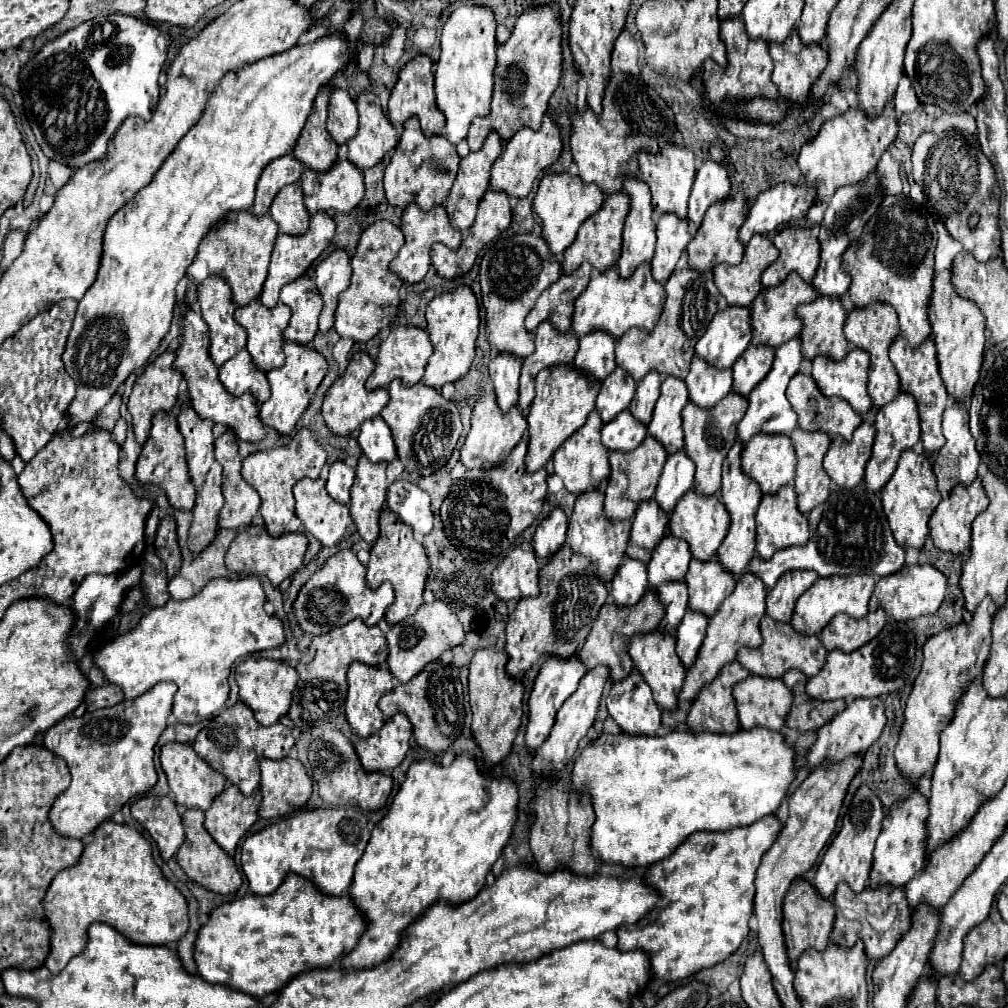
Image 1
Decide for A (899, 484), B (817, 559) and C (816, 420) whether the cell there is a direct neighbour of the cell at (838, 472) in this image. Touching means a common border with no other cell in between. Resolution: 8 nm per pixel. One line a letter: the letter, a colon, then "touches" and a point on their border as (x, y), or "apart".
A: apart
B: touches (847, 488)
C: touches (851, 435)

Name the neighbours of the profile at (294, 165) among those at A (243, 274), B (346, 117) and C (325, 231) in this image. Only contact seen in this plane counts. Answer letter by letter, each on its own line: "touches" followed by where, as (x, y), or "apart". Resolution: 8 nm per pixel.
A: touches (259, 215)
B: apart
C: apart

